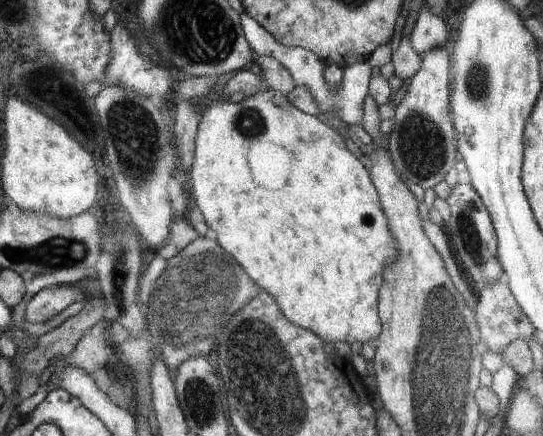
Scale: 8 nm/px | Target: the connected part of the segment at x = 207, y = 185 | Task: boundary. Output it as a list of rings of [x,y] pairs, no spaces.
[[[270,89],[259,92],[253,96],[247,96],[240,103],[231,102],[229,98],[223,96],[217,96],[217,101],[213,102],[209,109],[203,113],[203,117],[200,117],[195,138],[193,165],[188,173],[186,185],[190,204],[199,207],[205,223],[217,233],[217,243],[243,267],[245,273],[265,293],[277,301],[277,305],[285,313],[285,317],[291,320],[291,323],[297,327],[308,329],[327,343],[346,342],[349,345],[355,342],[360,342],[362,345],[369,341],[375,343],[381,333],[378,299],[379,289],[383,287],[383,269],[387,263],[396,259],[398,244],[395,243],[395,239],[391,235],[391,229],[387,227],[387,219],[385,219],[385,213],[379,203],[379,193],[375,189],[367,168],[347,149],[344,138],[332,127],[314,115],[299,111],[287,99],[287,96],[279,91]]]

